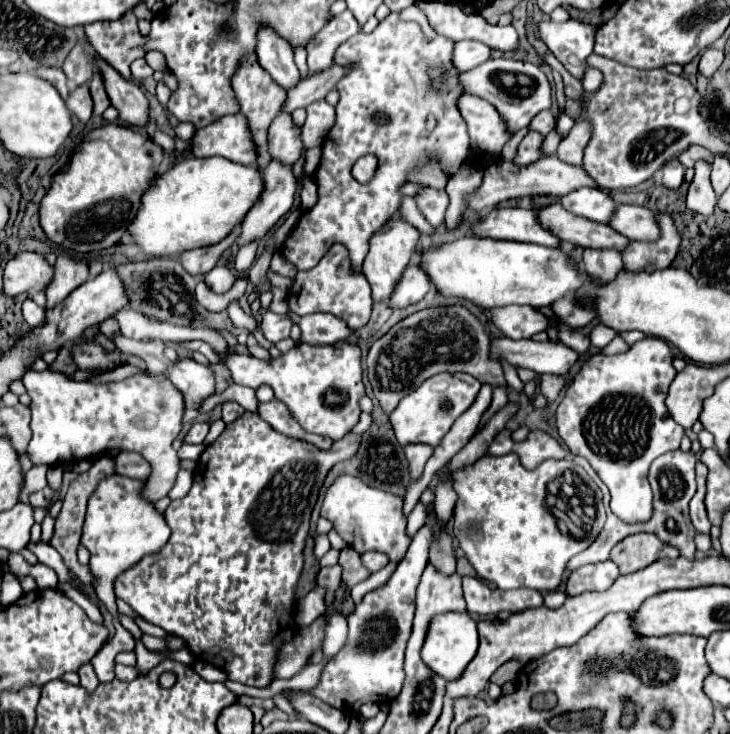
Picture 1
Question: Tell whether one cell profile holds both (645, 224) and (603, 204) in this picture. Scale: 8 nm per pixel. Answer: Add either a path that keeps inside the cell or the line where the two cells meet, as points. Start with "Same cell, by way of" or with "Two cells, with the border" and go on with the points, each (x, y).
Two cells, with the border (609, 224), (610, 220), (613, 219), (614, 214), (617, 212), (620, 203)

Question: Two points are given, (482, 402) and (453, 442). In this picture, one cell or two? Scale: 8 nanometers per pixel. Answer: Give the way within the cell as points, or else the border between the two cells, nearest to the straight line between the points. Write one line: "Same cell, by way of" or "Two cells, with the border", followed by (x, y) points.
Same cell, by way of (465, 423)

